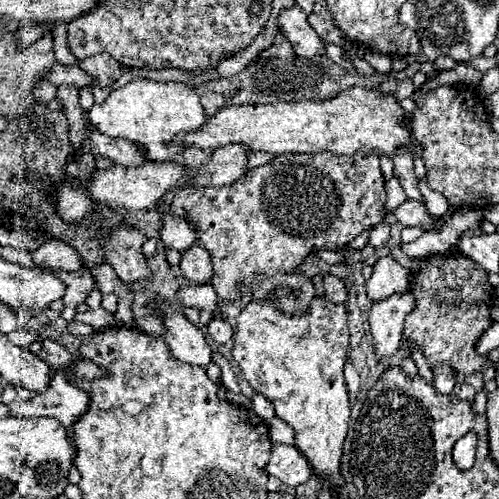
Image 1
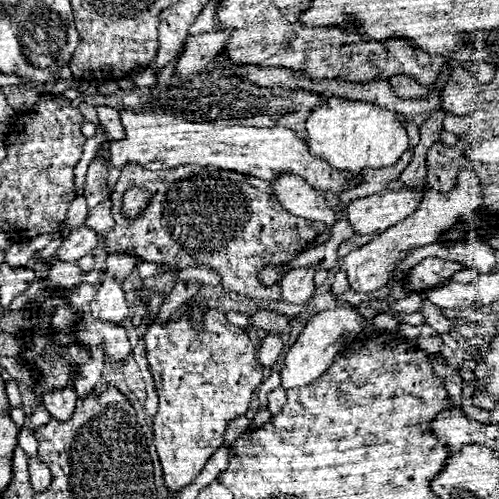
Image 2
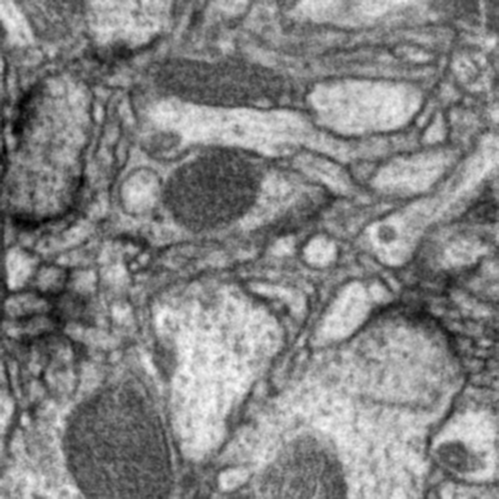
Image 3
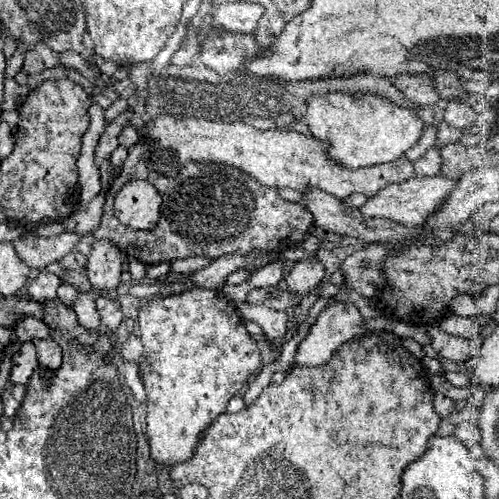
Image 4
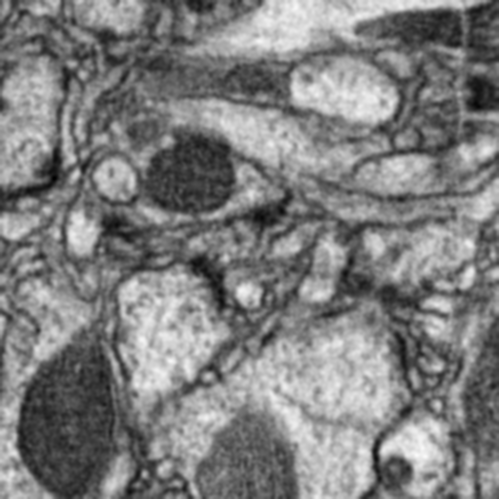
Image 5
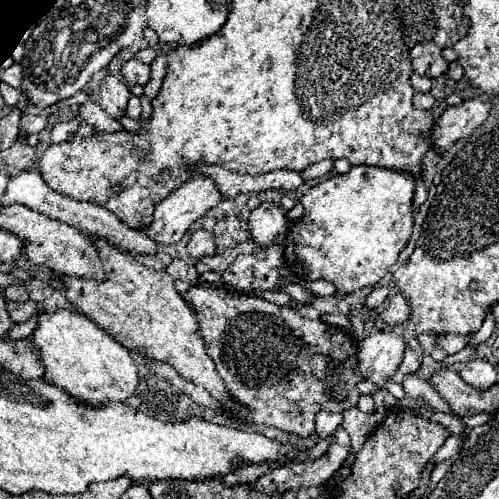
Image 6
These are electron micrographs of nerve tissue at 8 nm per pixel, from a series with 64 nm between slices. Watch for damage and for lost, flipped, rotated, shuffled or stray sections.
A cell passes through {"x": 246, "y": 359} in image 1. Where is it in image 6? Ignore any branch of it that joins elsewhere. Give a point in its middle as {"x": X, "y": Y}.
{"x": 354, "y": 225}

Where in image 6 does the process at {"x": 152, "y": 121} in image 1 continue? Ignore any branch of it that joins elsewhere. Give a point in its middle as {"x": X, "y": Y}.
{"x": 87, "y": 363}

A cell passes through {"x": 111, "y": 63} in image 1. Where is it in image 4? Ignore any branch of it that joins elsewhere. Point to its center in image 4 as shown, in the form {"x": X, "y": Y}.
{"x": 420, "y": 89}

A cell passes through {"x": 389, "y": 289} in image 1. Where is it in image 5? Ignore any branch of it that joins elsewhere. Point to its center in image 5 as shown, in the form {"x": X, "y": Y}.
{"x": 84, "y": 226}

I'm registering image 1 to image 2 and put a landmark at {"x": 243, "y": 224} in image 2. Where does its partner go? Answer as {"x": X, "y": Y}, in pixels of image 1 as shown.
{"x": 261, "y": 204}

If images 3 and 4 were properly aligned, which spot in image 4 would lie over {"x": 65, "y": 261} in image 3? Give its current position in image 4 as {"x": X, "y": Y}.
{"x": 57, "y": 268}

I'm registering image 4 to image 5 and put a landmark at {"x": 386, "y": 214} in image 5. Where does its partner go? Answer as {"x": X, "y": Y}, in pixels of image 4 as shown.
{"x": 409, "y": 239}

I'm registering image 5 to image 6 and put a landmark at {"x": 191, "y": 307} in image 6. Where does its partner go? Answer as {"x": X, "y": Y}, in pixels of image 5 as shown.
{"x": 275, "y": 179}

